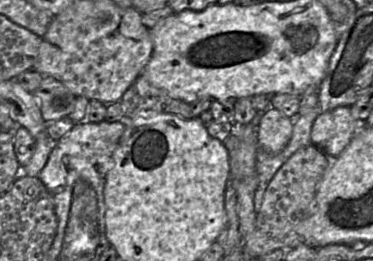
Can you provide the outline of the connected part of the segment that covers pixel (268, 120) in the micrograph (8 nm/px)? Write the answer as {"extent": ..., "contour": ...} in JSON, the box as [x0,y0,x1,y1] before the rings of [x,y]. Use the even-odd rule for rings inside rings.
{"extent":[258,107,293,155],"contour":[[[269,107],[258,122],[259,148],[271,155],[280,153],[291,139],[293,121],[274,107]]]}

